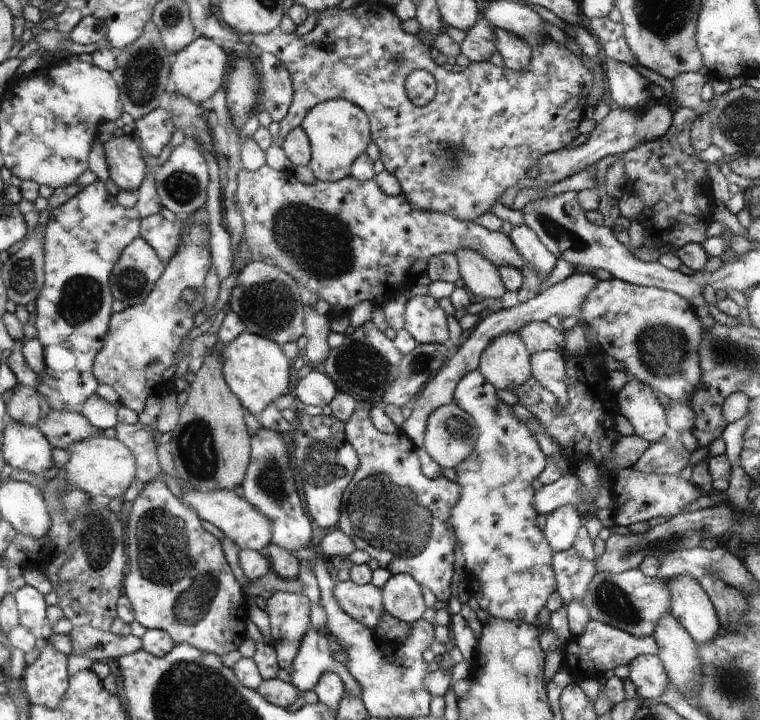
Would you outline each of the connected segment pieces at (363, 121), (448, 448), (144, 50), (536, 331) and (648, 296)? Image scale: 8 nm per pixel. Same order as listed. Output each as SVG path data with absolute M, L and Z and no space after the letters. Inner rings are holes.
M330 99L316 104L303 120L301 127L311 144L311 159L308 165L315 178L324 182L337 182L350 175L352 164L355 164L360 155L364 155L372 141L368 116L359 105L346 99Z
M452 401L450 404L436 408L428 417L423 446L430 458L442 469L456 468L472 454L472 450L476 446L476 438L478 438L476 422L470 414Z
M154 20L148 22L144 34L130 47L126 47L118 57L118 68L112 74L123 92L125 110L135 121L162 106L162 96L167 92L166 86L170 82L176 62L176 56L166 48L162 32Z
M529 322L516 333L524 340L531 355L544 350L564 353L566 343L564 331L560 329L552 330L547 322Z
M618 279L598 282L582 304L583 323L598 334L602 353L610 354L624 365L631 378L647 384L658 394L665 394L670 401L686 402L700 384L702 365L699 363L699 345L703 340L703 328L690 303L676 293L656 287L632 285Z

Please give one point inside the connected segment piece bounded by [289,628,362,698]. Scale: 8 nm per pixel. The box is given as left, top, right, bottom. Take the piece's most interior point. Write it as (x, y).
(315, 657)

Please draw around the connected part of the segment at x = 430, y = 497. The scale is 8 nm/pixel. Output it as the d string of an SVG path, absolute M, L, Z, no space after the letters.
M360 404L356 414L345 422L346 440L359 455L359 468L354 472L350 484L344 490L340 507L339 527L352 542L356 549L368 552L372 560L379 566L388 568L393 574L409 574L415 577L424 588L432 590L439 605L450 598L450 580L454 576L454 530L450 526L452 508L460 500L460 484L446 477L428 480L420 472L420 460L416 454L414 441L402 430L388 434L380 432L372 424L371 408L373 404Z

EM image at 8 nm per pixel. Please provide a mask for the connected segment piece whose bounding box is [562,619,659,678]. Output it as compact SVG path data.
M590 619L585 626L585 631L581 635L574 635L562 651L564 656L581 668L584 675L591 676L592 673L589 672L594 669L596 678L600 678L612 668L630 664L638 655L657 655L659 649L653 635L638 638L620 628Z

